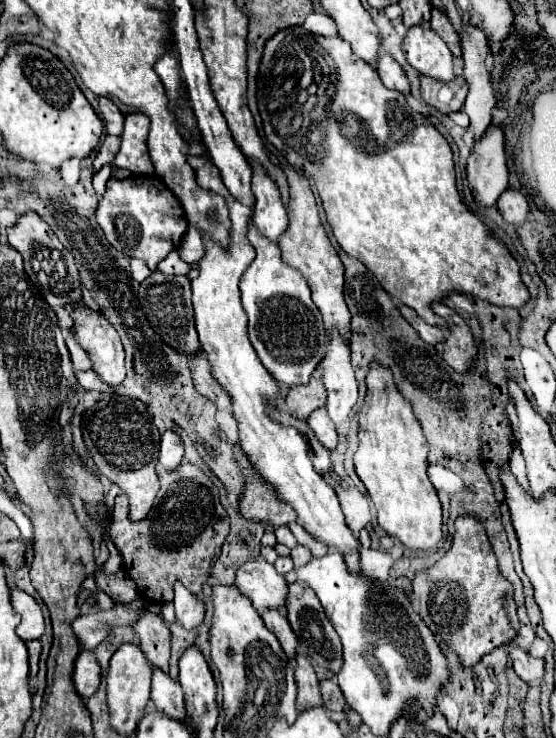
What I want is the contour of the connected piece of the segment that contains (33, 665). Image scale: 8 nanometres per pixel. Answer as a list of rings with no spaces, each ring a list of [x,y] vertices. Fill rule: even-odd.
[[[29,641],[27,651],[29,651],[29,677],[37,677],[37,663],[39,663],[39,655],[41,655],[41,643],[39,641]]]

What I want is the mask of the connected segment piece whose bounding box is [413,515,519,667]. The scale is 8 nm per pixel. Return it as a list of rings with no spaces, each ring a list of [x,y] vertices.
[[[469,515],[455,521],[453,545],[445,557],[431,569],[415,575],[413,597],[419,605],[421,619],[457,653],[463,667],[473,667],[491,649],[511,643],[519,631],[513,587],[499,573],[483,525]]]

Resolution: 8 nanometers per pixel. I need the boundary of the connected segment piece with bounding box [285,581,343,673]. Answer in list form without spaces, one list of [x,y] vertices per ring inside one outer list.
[[[295,581],[289,585],[289,591],[287,591],[287,619],[291,623],[291,629],[293,633],[297,635],[297,643],[301,645],[301,649],[305,651],[305,655],[319,663],[321,667],[327,667],[331,669],[333,673],[339,671],[339,667],[343,665],[343,657],[341,657],[341,641],[333,629],[333,625],[329,623],[317,595],[301,581]]]

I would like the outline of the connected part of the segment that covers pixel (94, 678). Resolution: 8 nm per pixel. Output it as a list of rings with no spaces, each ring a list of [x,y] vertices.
[[[81,651],[75,659],[73,685],[77,693],[87,699],[97,691],[99,685],[99,663],[91,651]]]

